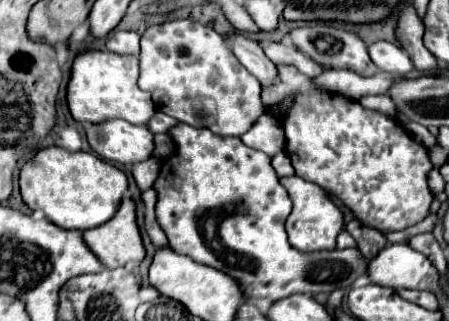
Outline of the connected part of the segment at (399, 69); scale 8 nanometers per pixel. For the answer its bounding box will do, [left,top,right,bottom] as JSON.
[368,41,414,75]

